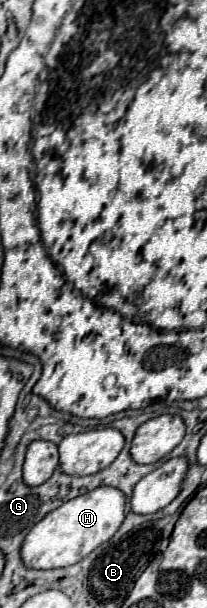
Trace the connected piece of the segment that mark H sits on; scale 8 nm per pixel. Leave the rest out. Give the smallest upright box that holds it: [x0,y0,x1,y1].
[20,486,126,570]

